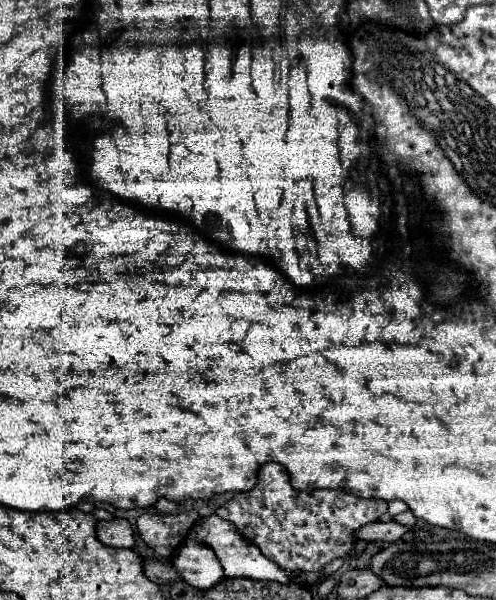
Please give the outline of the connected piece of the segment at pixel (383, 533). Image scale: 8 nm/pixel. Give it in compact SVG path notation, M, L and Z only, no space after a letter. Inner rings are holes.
M393 520L391 522L373 522L373 524L367 524L365 528L359 528L357 538L365 540L365 542L397 542L409 530L415 530L415 528L407 528Z

